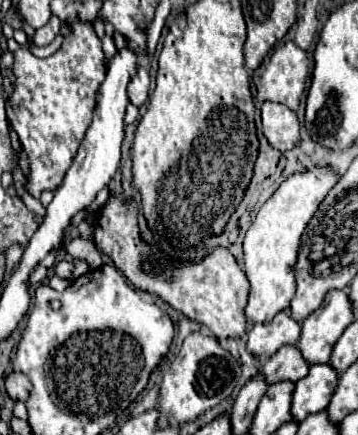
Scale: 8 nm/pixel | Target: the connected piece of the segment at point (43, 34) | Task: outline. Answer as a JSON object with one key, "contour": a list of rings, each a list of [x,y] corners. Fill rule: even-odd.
{"contour":[[[51,16],[49,24],[45,24],[43,28],[37,28],[35,30],[33,44],[35,46],[47,46],[59,34],[59,28],[61,28],[61,20],[57,20],[57,16]]]}

